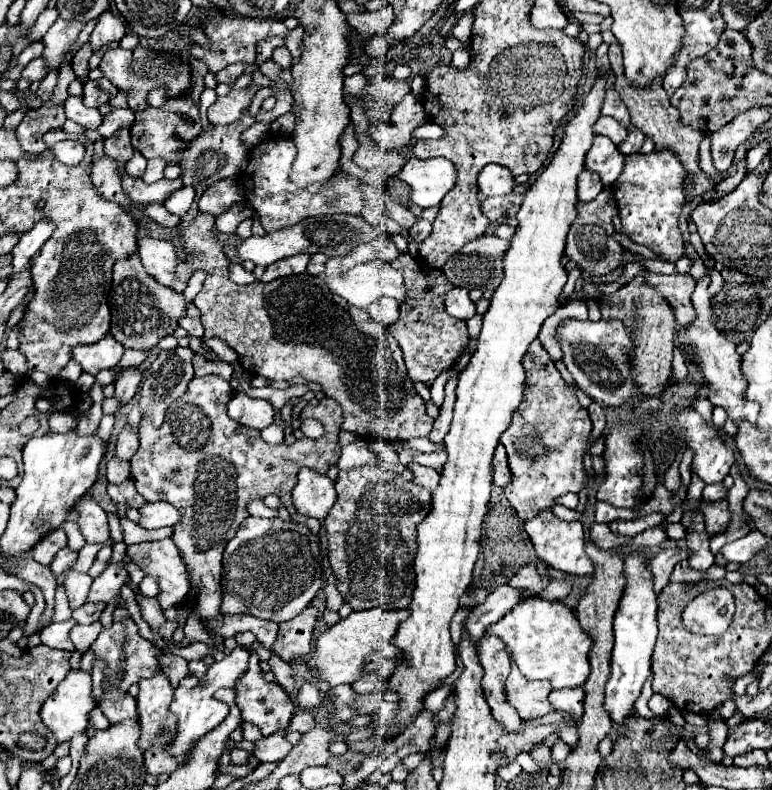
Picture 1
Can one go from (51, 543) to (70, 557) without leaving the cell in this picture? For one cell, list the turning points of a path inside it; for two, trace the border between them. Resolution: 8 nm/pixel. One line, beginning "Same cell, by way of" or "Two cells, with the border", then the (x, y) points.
Two cells, with the border (49, 566), (51, 564), (51, 561), (54, 559), (54, 556), (62, 548), (67, 547)

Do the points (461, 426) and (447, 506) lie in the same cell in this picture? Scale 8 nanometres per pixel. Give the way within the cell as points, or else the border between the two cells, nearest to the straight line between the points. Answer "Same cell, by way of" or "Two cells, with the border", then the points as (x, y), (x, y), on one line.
Same cell, by way of (451, 466)

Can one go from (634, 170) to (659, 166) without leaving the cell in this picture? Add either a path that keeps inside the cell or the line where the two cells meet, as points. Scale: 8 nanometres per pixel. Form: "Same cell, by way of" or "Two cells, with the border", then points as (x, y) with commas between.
Same cell, by way of (647, 171)

